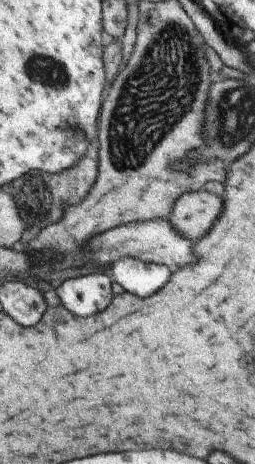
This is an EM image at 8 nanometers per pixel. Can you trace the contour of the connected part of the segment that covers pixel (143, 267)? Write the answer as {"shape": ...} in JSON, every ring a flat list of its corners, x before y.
{"shape":[[119,258,110,267,112,282,121,284,127,292,141,298,155,294,169,282,171,276,167,266,149,264,133,258]]}

